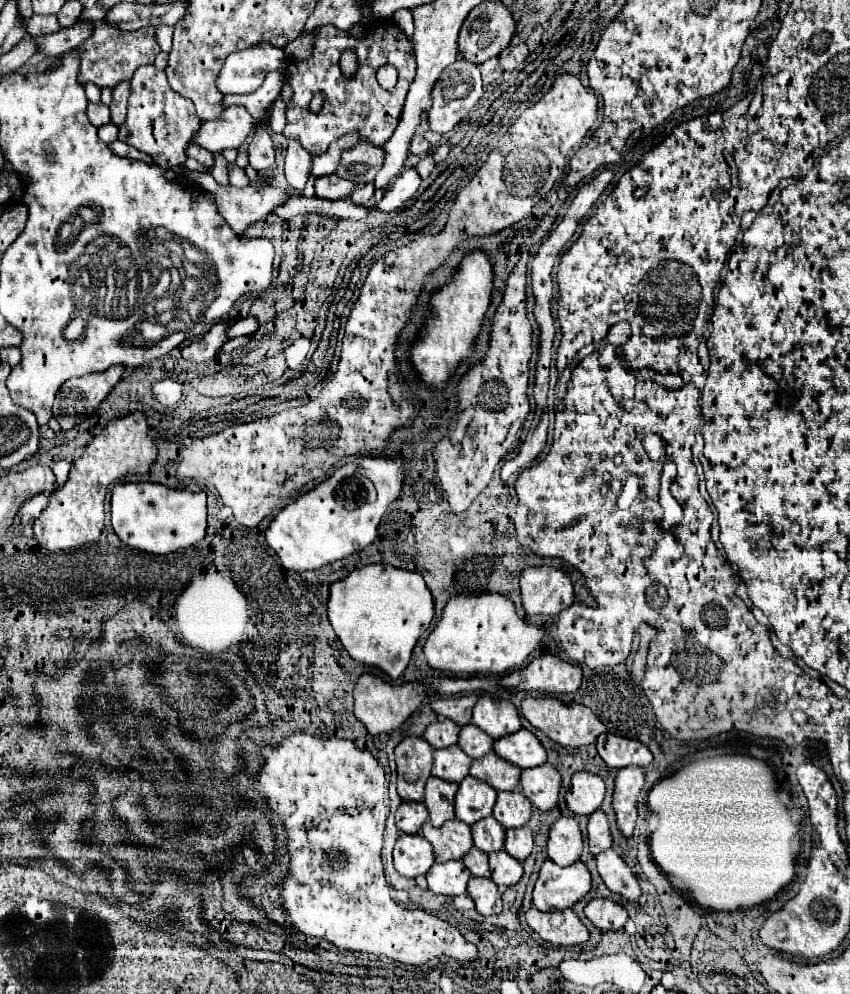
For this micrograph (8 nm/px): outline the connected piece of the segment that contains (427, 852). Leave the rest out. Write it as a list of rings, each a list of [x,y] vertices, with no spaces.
[[[420,834],[400,836],[394,846],[394,868],[408,878],[426,874],[434,864],[432,846]]]

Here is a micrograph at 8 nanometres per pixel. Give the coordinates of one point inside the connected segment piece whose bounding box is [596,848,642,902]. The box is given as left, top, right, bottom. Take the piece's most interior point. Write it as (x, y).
(617, 876)

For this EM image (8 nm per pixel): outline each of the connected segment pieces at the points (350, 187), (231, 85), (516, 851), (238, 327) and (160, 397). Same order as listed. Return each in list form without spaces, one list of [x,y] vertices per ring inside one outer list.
[[[336,174],[316,180],[316,196],[324,198],[324,200],[344,200],[354,190],[356,190],[354,182],[348,182],[344,178],[336,178]]]
[[[254,46],[234,52],[226,58],[216,88],[222,94],[250,94],[264,82],[266,74],[278,70],[284,60],[284,50],[276,46]]]
[[[528,826],[522,828],[514,828],[514,830],[506,830],[506,842],[504,842],[504,850],[516,858],[516,860],[526,860],[532,852],[532,832]]]
[[[246,316],[246,318],[236,320],[236,324],[232,326],[232,330],[228,330],[228,334],[232,334],[234,338],[238,338],[238,336],[250,336],[256,330],[256,326],[260,326],[258,320],[254,316]]]
[[[164,378],[152,386],[152,394],[162,406],[170,408],[176,406],[182,398],[182,384],[178,384],[174,378]]]

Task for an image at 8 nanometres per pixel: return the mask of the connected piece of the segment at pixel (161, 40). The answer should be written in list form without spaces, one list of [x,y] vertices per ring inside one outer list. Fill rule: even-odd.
[[[160,24],[156,28],[156,38],[158,38],[158,44],[164,52],[170,52],[170,48],[172,48],[172,32],[174,32],[174,28],[166,26],[166,24]]]

